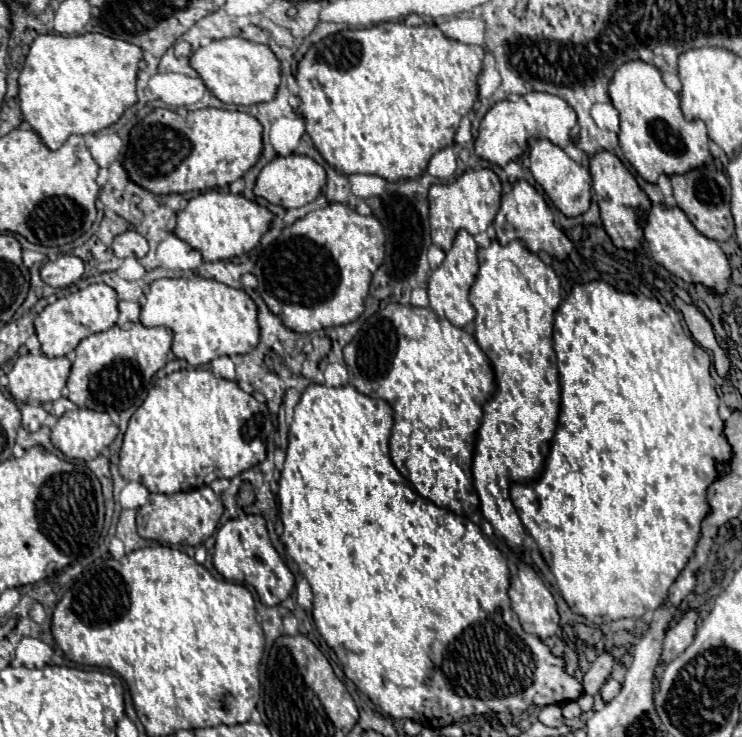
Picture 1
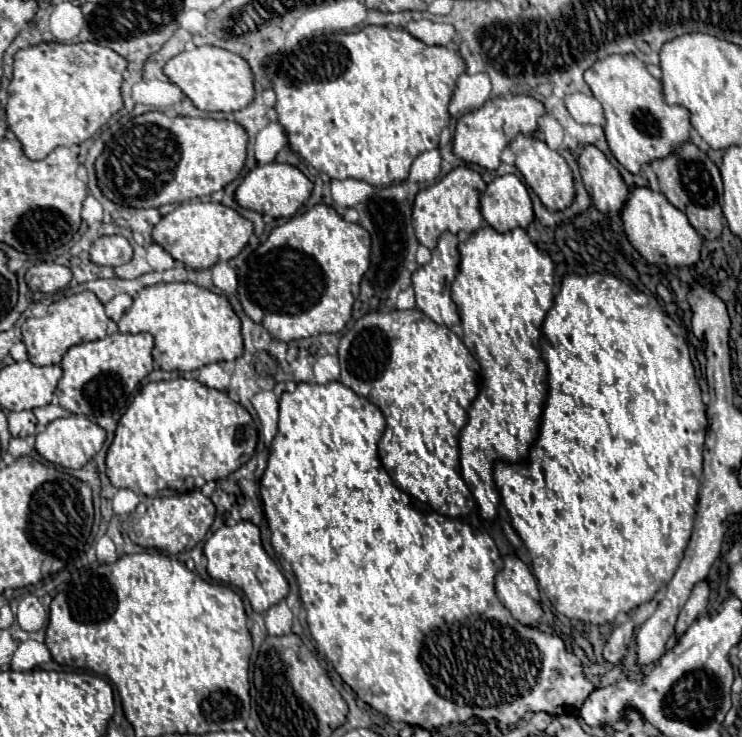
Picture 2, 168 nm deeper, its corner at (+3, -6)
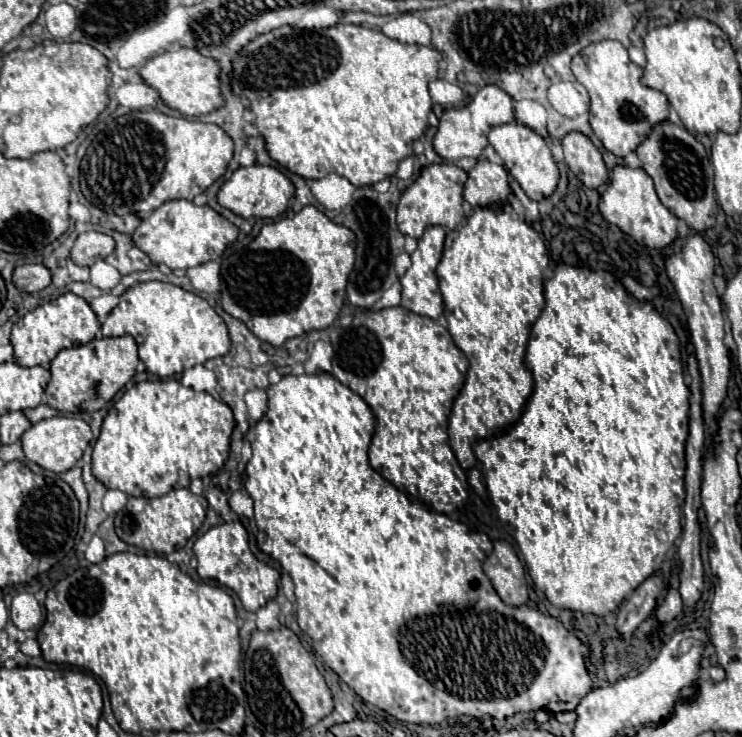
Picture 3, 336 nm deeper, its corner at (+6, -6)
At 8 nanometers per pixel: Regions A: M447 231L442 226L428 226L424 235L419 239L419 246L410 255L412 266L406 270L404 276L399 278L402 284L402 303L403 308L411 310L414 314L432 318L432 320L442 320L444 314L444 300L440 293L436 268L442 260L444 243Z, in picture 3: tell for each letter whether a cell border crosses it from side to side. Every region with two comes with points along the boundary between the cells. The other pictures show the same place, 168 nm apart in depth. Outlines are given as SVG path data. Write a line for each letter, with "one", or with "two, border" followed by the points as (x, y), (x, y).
A: one

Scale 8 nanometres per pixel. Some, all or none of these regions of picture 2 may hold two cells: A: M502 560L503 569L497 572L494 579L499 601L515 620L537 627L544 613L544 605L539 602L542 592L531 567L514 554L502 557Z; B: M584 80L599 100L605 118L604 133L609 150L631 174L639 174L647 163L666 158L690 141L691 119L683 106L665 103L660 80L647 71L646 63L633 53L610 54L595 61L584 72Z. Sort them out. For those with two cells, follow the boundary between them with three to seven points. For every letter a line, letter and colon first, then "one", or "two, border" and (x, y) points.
A: one
B: one

